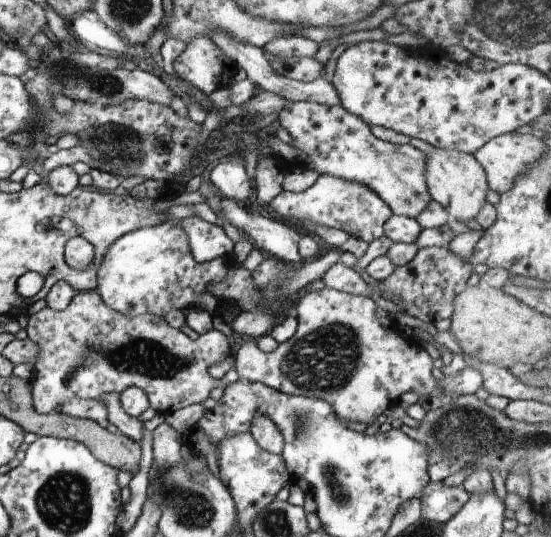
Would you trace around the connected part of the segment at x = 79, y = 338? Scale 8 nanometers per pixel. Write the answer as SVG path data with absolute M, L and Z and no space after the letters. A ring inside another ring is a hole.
M96 290L77 292L64 310L52 310L47 306L28 317L27 338L39 348L31 379L33 406L39 414L51 413L59 404L74 397L98 399L107 390L120 394L130 385L144 389L149 406L154 410L169 413L194 403L203 403L213 388L224 390L228 386L212 378L208 372L209 366L230 355L231 347L220 332L210 331L197 340L191 340L182 330L170 327L165 318L150 313L127 317L110 308Z

